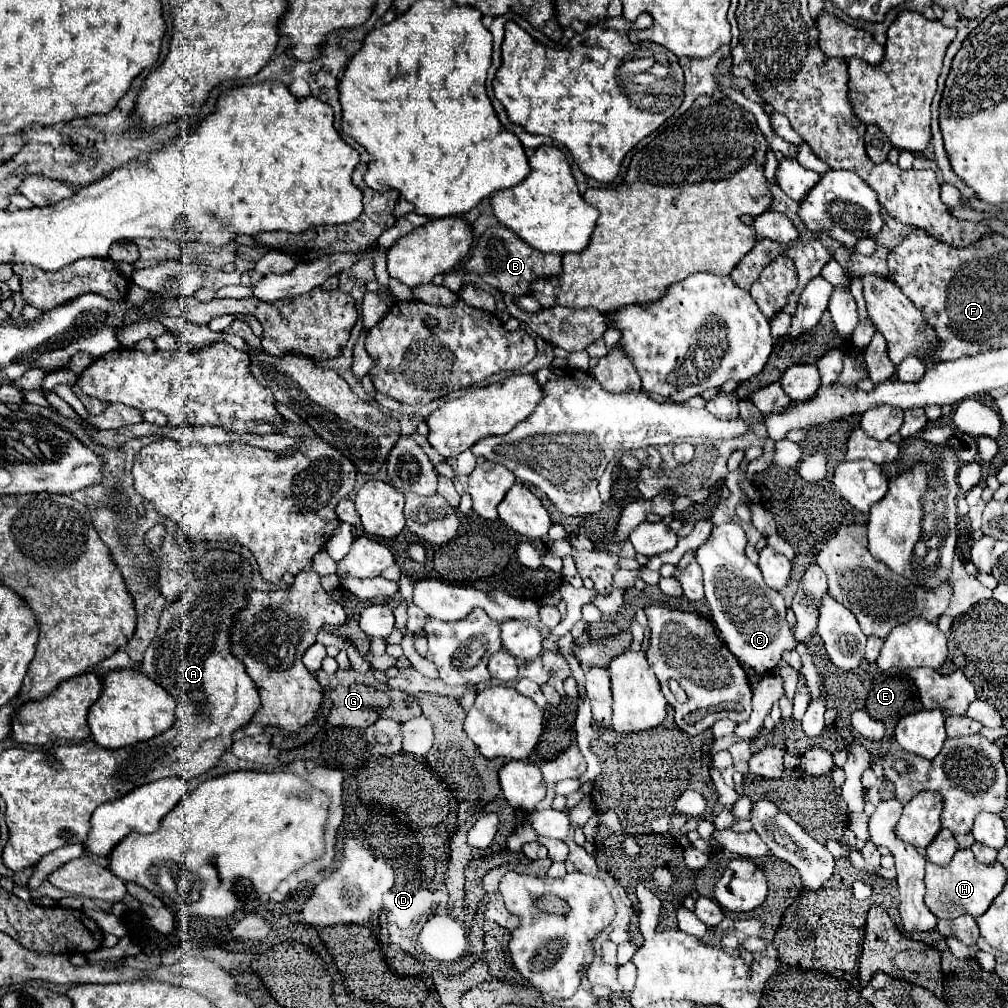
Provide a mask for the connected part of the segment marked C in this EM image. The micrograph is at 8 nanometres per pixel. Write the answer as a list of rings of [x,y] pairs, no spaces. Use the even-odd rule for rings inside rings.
[[[723,523],[711,531],[711,537],[695,551],[695,557],[703,569],[705,599],[709,603],[719,637],[725,643],[725,647],[737,657],[737,661],[745,669],[745,673],[751,677],[751,675],[761,675],[765,671],[775,669],[781,655],[785,651],[791,651],[797,647],[797,639],[793,637],[791,627],[785,621],[787,605],[783,601],[783,595],[765,585],[759,567],[753,565],[745,557],[745,551],[743,551],[745,543],[747,543],[747,537],[737,523]]]

